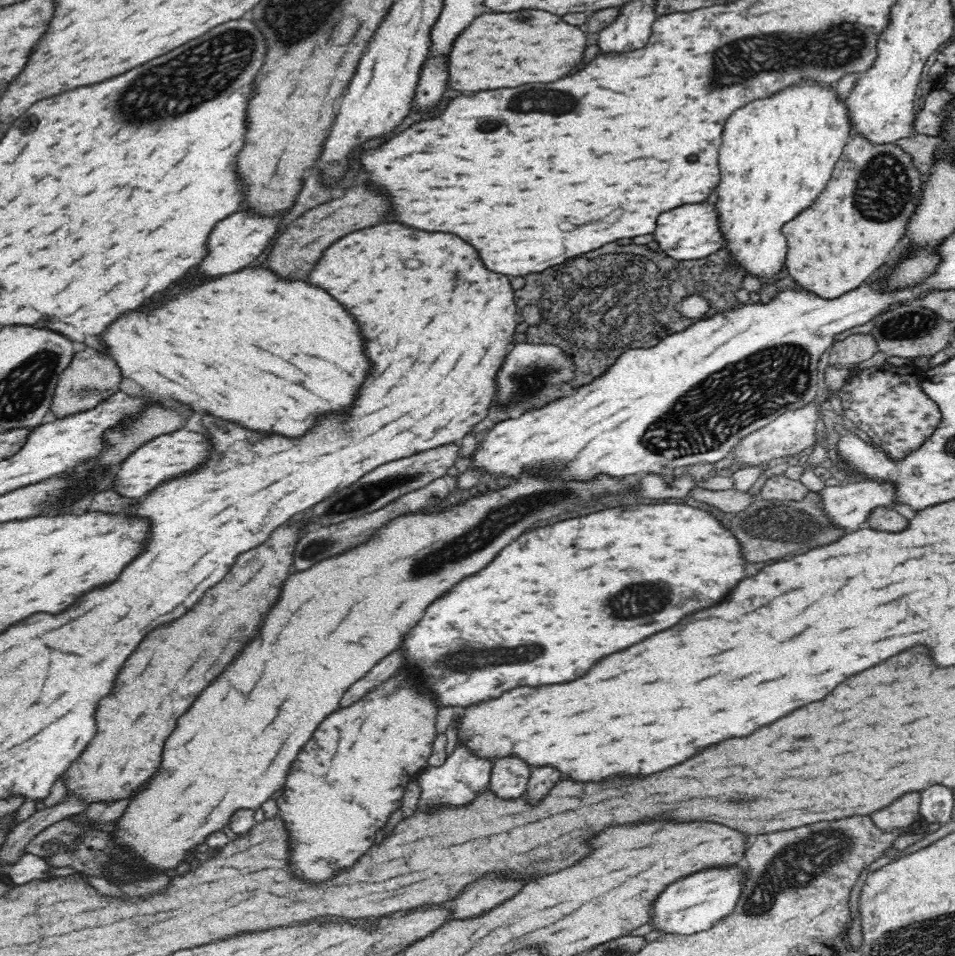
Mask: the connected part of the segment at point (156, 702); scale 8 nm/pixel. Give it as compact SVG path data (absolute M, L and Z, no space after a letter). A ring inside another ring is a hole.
M296 514L274 530L262 546L237 556L226 576L211 586L186 616L148 634L138 646L140 650L130 656L122 674L118 674L112 694L100 700L94 714L96 734L64 774L66 796L80 797L89 806L92 802L112 802L129 797L144 780L156 774L162 748L178 719L232 662L230 658L236 650L254 638L258 622L278 600L296 543L302 537L302 517Z

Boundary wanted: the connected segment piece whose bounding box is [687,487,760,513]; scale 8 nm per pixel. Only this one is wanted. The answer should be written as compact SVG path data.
M694 487L687 494L688 497L706 502L710 506L715 506L722 512L740 512L744 510L752 501L760 498L759 495L750 497L750 493L740 492L739 490L727 489L723 491L709 490L701 487Z

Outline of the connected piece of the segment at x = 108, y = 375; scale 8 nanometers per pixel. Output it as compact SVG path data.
M84 345L78 347L74 358L57 380L49 417L62 418L78 414L110 399L120 391L122 375L118 368L118 363L108 352Z

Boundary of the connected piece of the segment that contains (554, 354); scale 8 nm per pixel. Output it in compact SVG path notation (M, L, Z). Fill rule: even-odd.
M516 344L510 354L504 358L504 366L498 370L498 394L492 405L502 406L510 415L519 415L529 410L539 409L554 402L562 396L562 388L566 382L574 378L575 364L571 356L567 356L556 346L532 346L532 344Z

